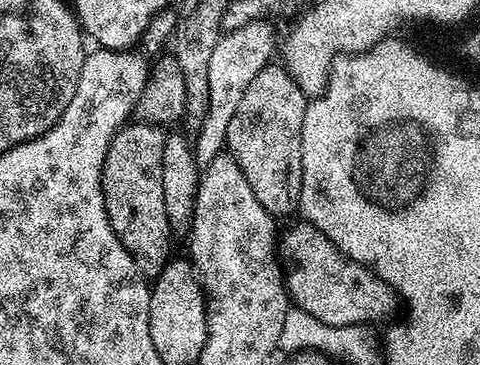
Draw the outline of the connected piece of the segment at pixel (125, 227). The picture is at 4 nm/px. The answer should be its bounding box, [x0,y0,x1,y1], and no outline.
[102,121,172,280]

